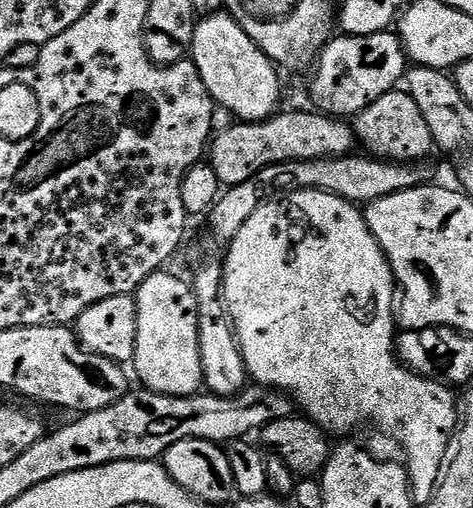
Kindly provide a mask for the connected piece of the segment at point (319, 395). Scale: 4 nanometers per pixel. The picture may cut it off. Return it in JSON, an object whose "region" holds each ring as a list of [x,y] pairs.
{"region":[[[293,190],[290,194],[283,196],[277,196],[271,200],[261,201],[260,206],[254,212],[254,216],[250,216],[250,220],[246,220],[246,224],[242,224],[242,228],[238,228],[238,232],[227,243],[228,255],[222,258],[222,265],[224,268],[224,306],[228,310],[228,317],[232,319],[232,326],[236,329],[236,339],[240,345],[240,351],[244,357],[244,363],[248,369],[248,377],[253,383],[261,386],[273,386],[276,390],[282,391],[283,394],[291,394],[293,399],[299,400],[298,406],[300,406],[305,415],[311,418],[313,422],[318,423],[325,432],[329,435],[335,436],[335,434],[344,434],[340,436],[348,436],[351,430],[356,430],[359,426],[364,426],[367,422],[377,422],[384,430],[389,430],[392,434],[397,434],[400,437],[400,442],[404,447],[402,448],[402,454],[405,459],[414,454],[414,458],[418,458],[418,470],[442,470],[445,467],[444,456],[448,452],[448,441],[452,438],[452,432],[456,428],[456,398],[451,394],[453,391],[449,389],[445,383],[434,379],[426,378],[423,374],[417,374],[416,371],[408,369],[403,362],[400,361],[396,353],[396,339],[398,337],[398,283],[396,281],[396,275],[392,273],[392,265],[388,263],[388,258],[384,255],[384,250],[378,244],[378,240],[370,232],[370,228],[366,224],[363,213],[353,203],[347,202],[344,198],[339,198],[333,194],[327,194],[321,190]]]}

